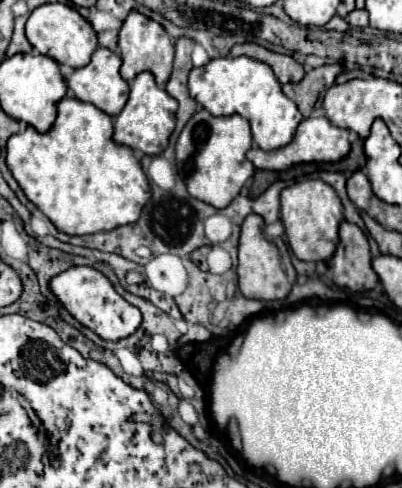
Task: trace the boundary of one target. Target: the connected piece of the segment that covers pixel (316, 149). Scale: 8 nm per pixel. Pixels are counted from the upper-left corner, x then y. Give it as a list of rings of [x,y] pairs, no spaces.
[[[326,116],[304,118],[298,124],[296,134],[294,134],[290,144],[286,144],[278,150],[270,150],[270,152],[264,152],[258,146],[254,146],[254,148],[248,150],[248,160],[260,170],[286,170],[286,168],[290,168],[294,164],[300,164],[300,162],[336,162],[350,152],[348,134],[350,134],[348,130],[334,126]]]

